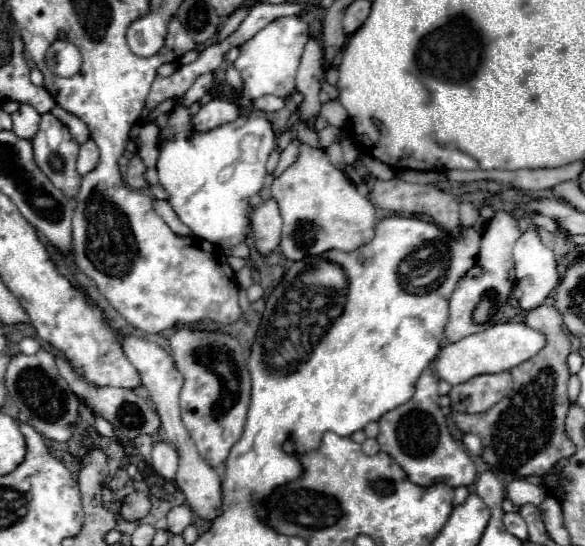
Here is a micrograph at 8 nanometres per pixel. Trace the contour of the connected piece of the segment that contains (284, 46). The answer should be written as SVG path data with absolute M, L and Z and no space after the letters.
M285 16L269 22L269 26L265 26L251 40L247 40L239 48L241 50L239 58L233 62L233 66L239 70L243 78L241 96L247 100L255 100L265 94L273 94L279 98L289 96L295 90L295 74L297 74L299 58L309 38L311 38L309 24L303 18Z

